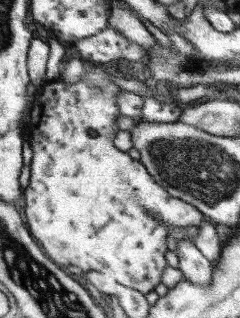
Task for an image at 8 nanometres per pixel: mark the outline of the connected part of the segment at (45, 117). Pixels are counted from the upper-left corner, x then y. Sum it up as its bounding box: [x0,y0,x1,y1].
[23,63,204,293]

